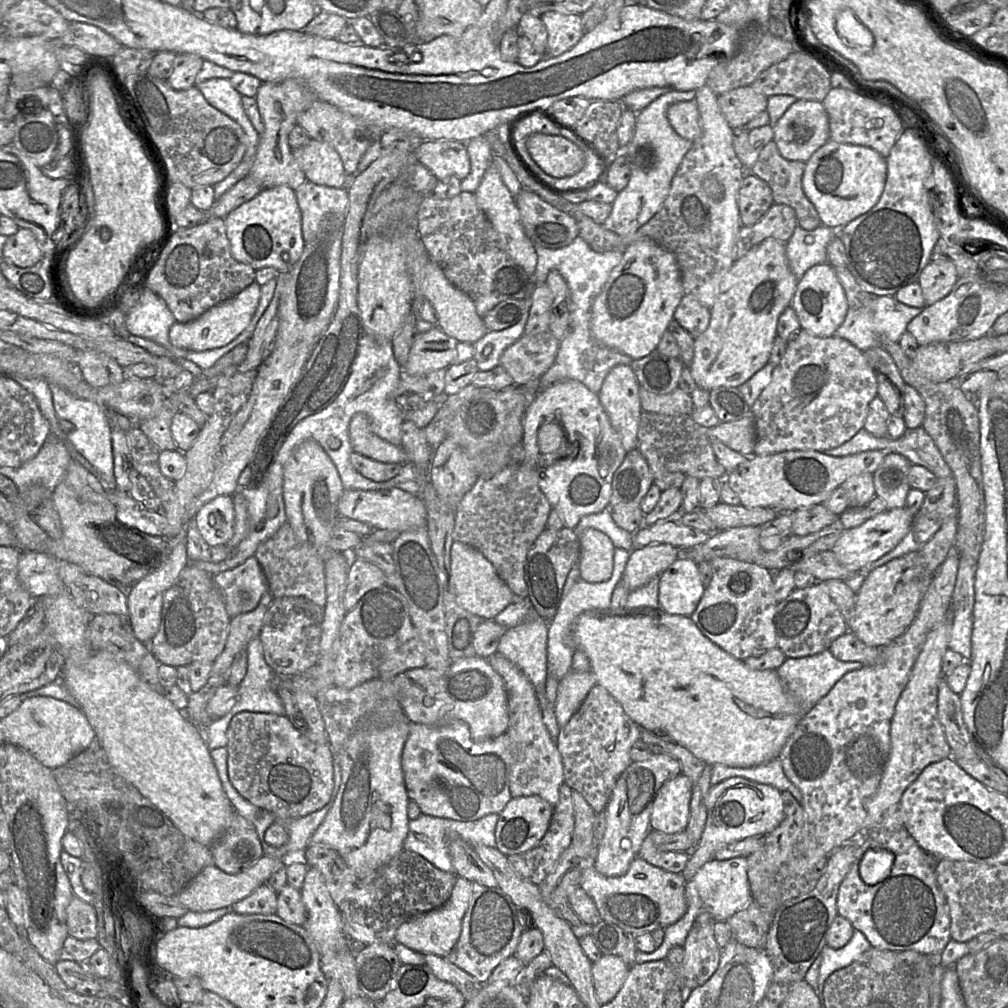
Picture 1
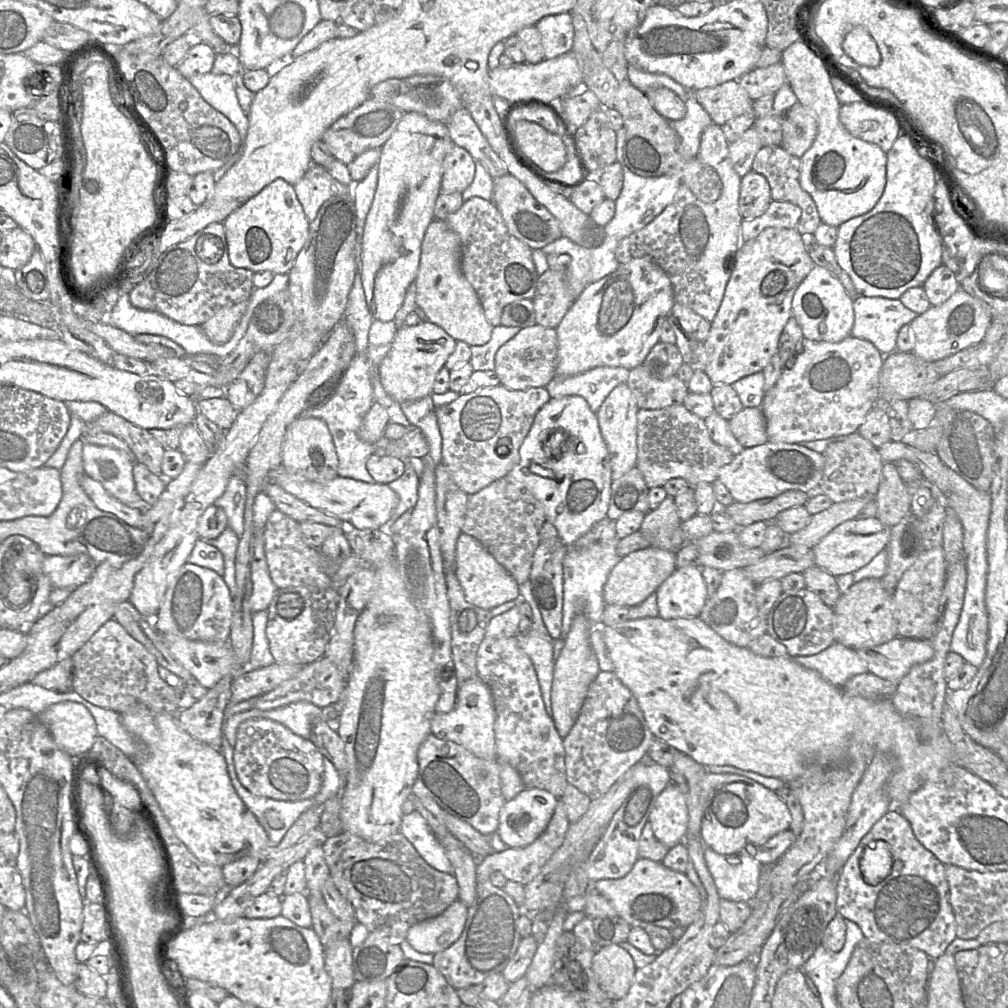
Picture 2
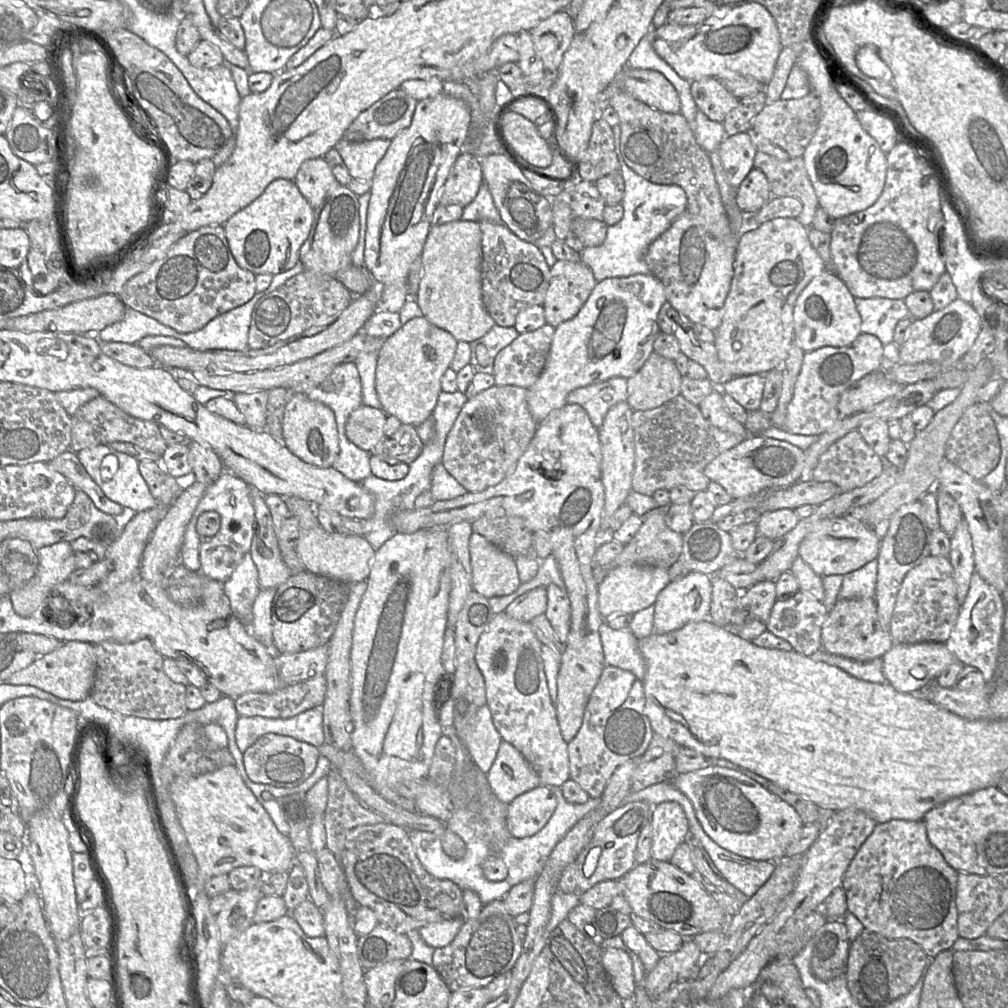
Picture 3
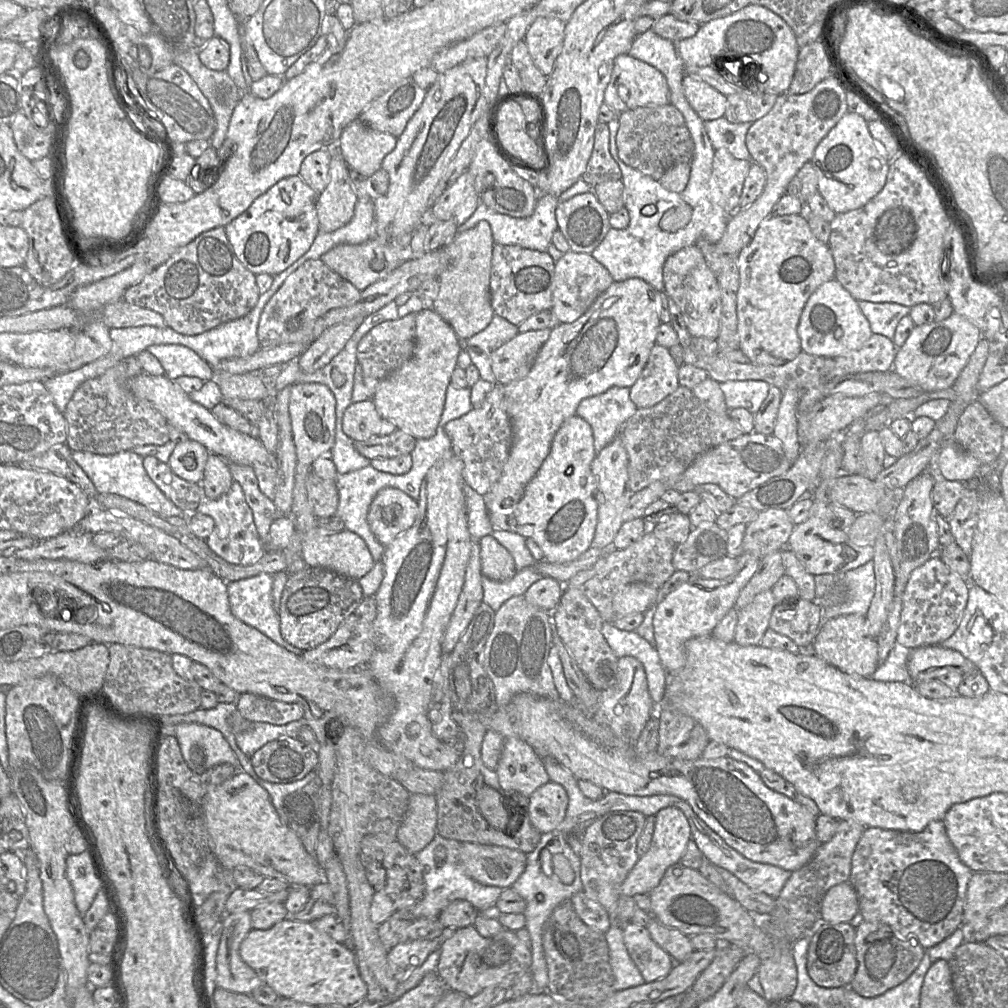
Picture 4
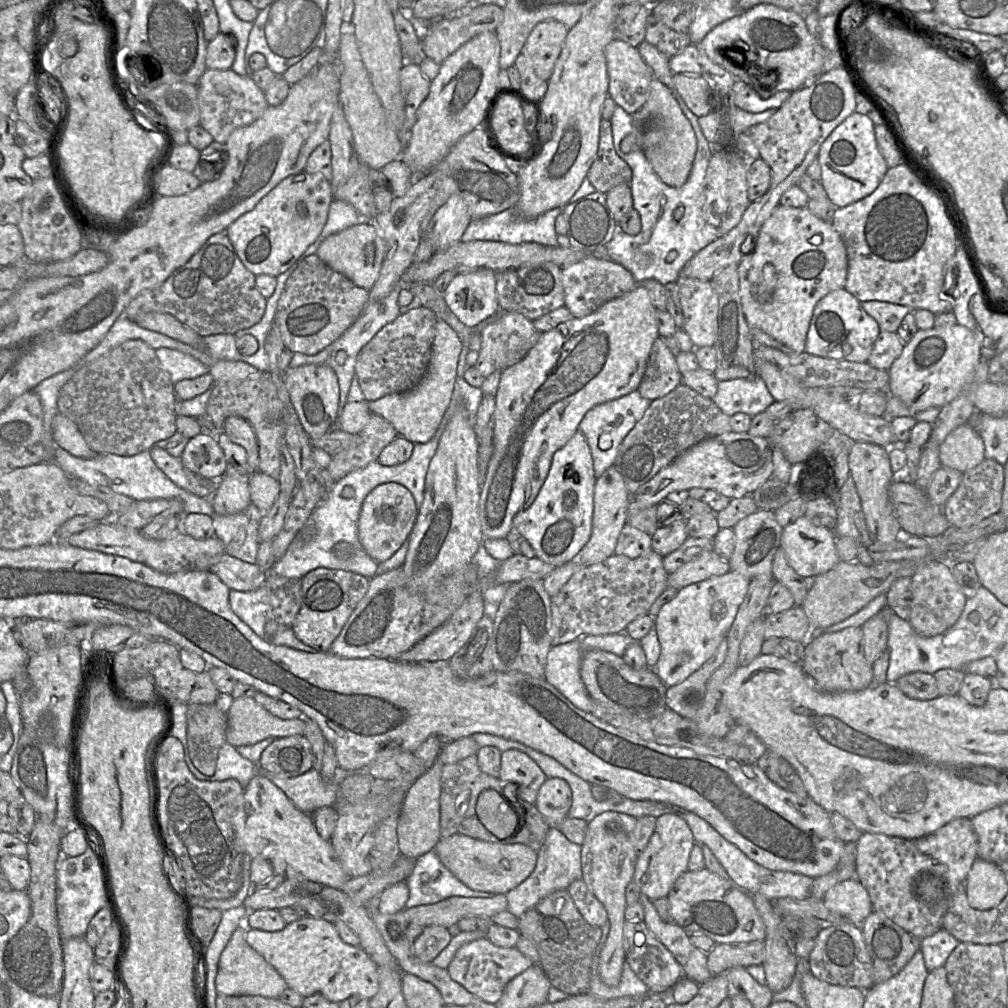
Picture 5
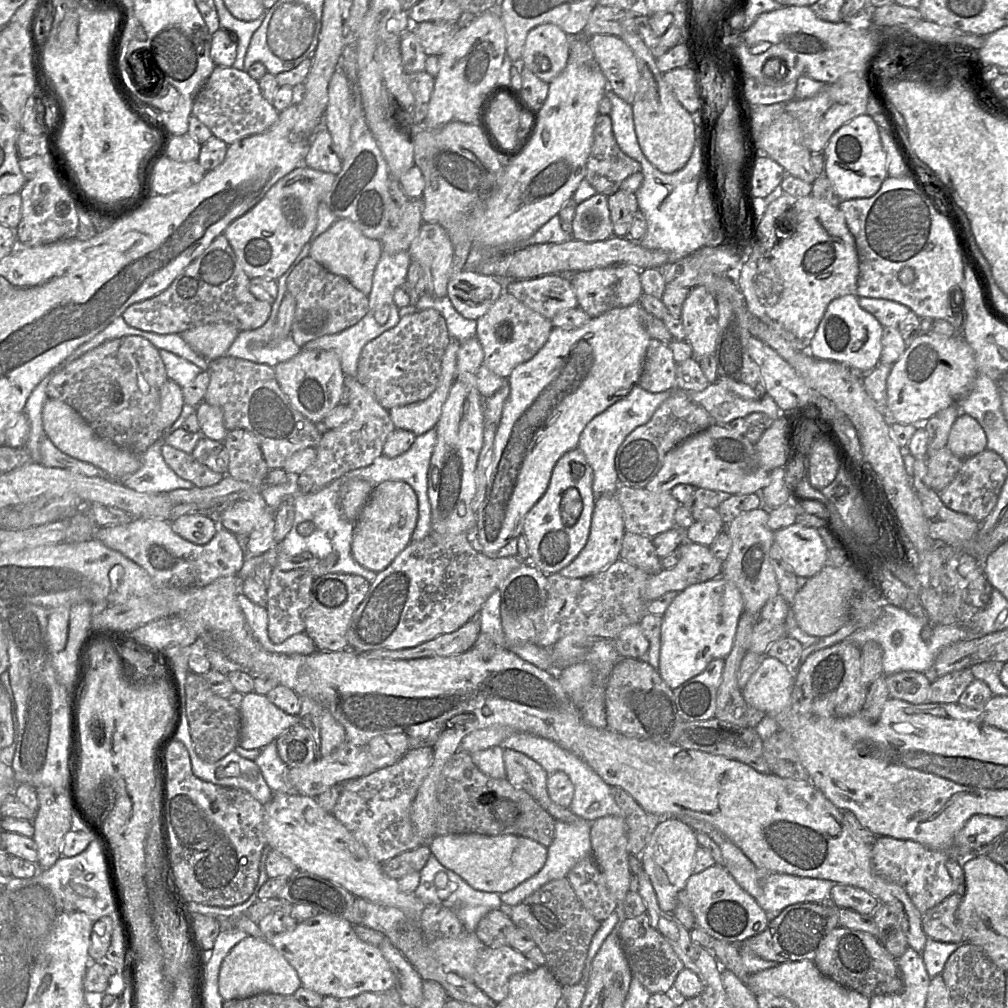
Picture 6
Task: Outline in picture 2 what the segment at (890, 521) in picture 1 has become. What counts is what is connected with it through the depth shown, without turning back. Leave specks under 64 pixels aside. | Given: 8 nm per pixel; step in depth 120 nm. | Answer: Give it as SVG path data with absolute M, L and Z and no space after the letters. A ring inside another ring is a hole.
M878 517L848 520L822 538L814 547L815 566L837 577L854 573L869 564L874 557L888 545L891 528L883 524Z

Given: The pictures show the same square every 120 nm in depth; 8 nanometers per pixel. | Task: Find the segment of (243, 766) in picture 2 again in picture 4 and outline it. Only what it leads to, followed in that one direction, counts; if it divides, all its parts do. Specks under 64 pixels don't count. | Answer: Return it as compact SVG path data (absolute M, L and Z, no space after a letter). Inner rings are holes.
M279 738L251 757L257 776L271 783L292 783L318 767L318 754L298 739Z

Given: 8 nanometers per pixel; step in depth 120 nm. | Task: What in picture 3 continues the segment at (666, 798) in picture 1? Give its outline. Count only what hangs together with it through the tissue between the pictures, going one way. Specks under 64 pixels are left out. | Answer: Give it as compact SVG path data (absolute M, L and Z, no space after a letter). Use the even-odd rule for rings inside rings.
M675 801L653 808L651 859L670 861L676 849L689 837L689 822L682 806Z

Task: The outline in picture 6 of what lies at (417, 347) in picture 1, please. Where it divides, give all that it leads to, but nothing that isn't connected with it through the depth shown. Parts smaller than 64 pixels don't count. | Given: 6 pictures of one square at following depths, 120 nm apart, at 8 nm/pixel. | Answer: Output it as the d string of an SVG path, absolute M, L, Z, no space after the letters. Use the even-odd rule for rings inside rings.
M450 339L442 358L436 389L427 399L388 410L395 428L409 430L416 436L435 428L455 380L460 344L456 339Z

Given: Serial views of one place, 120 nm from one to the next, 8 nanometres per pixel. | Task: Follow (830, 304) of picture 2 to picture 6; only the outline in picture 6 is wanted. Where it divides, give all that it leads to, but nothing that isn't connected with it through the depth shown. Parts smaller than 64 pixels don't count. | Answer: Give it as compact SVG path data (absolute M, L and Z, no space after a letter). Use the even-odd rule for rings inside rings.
M856 294L844 295L828 304L808 351L818 359L833 360L857 372L869 373L880 363L882 331L879 321L859 306Z

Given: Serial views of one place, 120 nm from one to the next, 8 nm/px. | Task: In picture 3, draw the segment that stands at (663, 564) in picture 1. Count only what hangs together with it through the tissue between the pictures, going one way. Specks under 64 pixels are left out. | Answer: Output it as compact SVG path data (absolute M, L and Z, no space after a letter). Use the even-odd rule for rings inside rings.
M649 565L611 567L598 585L598 606L604 621L612 614L633 615L655 604L657 596L669 583L668 569Z

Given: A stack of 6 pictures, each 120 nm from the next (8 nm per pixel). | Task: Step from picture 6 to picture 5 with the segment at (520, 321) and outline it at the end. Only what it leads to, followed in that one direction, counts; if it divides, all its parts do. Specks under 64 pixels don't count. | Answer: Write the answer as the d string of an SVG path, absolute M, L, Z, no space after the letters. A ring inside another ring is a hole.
M502 312L482 330L480 334L481 348L474 367L484 378L488 377L494 371L503 371L520 362L538 342L542 333L543 332L537 331L532 320L526 318L522 314L516 312Z

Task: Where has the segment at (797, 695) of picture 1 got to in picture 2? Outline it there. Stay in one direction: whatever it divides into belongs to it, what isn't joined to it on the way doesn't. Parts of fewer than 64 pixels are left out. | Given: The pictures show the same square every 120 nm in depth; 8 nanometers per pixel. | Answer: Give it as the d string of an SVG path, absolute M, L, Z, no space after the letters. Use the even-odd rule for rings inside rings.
M837 642L816 655L792 658L798 664L817 671L829 683L840 688L851 677L868 673L867 664L856 650Z

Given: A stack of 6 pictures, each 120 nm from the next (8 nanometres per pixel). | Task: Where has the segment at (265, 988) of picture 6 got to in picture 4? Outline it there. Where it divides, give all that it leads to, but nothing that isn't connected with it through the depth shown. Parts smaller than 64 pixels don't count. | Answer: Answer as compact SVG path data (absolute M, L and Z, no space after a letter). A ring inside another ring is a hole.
M249 911L227 913L221 919L222 934L216 955L217 987L250 994L264 984L256 972L240 956L240 944L252 930Z

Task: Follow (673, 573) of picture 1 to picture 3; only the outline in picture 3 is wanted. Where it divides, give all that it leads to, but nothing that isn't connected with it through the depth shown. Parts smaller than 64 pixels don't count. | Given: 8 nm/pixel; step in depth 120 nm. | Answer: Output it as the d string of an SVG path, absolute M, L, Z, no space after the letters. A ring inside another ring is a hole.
M690 572L686 577L670 582L657 596L655 602L654 632L668 633L689 622L707 620L710 617L712 597L711 576Z

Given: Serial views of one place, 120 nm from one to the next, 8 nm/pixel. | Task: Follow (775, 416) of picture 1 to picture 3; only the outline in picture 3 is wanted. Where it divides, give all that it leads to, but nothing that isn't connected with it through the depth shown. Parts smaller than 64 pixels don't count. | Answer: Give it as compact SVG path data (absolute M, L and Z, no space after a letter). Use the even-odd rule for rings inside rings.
M861 333L851 344L843 347L831 347L831 346L824 346L821 348L818 348L813 351L805 352L804 353L804 358L801 366L801 370L797 376L795 385L794 385L794 390L793 390L793 396L791 401L788 404L787 407L787 415L784 423L784 429L785 431L791 433L791 434L800 434L800 435L816 435L819 436L820 434L826 432L829 430L840 418L840 414L838 412L838 402L840 399L840 396L842 395L843 392L845 392L847 389L849 389L851 386L856 384L858 381L860 381L863 377L880 370L883 365L885 365L885 358L884 358L884 345L882 342L879 340L878 337L872 334L867 334L867 333Z

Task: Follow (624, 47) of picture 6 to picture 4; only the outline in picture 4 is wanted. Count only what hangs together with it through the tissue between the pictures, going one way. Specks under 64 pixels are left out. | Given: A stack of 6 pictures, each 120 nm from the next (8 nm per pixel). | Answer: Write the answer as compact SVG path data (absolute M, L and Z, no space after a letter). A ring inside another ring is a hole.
M629 54L618 55L614 60L611 79L604 93L604 104L621 112L645 106L661 106L670 103L670 90L664 75L655 67Z

